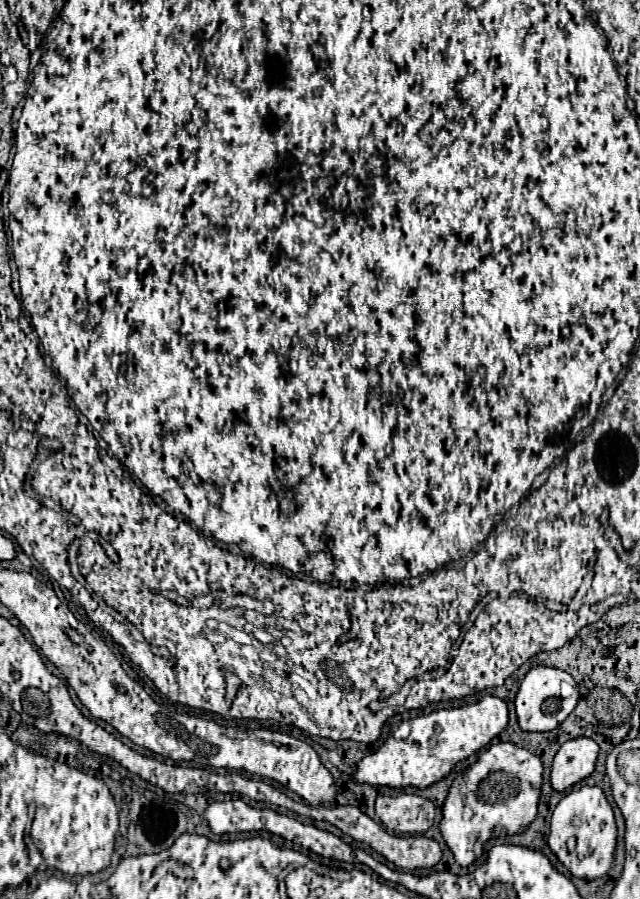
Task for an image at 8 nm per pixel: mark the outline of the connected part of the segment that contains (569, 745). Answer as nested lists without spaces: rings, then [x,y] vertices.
[[[586,737],[566,741],[554,755],[554,763],[550,769],[552,789],[562,793],[568,787],[576,785],[578,781],[582,781],[584,777],[588,777],[594,771],[596,757],[598,757],[596,741]]]

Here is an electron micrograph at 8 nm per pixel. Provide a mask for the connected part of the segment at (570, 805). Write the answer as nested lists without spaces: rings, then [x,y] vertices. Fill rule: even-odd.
[[[582,785],[556,805],[550,819],[548,847],[560,857],[562,865],[578,879],[598,879],[608,873],[616,845],[614,813],[600,787]]]

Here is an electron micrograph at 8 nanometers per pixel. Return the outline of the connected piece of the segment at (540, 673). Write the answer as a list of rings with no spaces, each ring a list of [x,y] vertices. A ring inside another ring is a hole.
[[[532,667],[524,681],[520,683],[520,689],[516,693],[516,717],[522,731],[538,733],[538,731],[552,731],[556,729],[576,707],[578,703],[578,685],[576,681],[562,669],[554,667]]]

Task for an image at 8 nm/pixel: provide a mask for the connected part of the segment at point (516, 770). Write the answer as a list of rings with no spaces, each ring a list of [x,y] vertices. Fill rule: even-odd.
[[[506,741],[488,745],[478,755],[476,763],[472,763],[462,777],[452,781],[442,805],[442,821],[438,827],[456,863],[462,867],[474,863],[480,845],[494,835],[514,835],[524,831],[536,817],[540,787],[542,761],[534,753]]]

